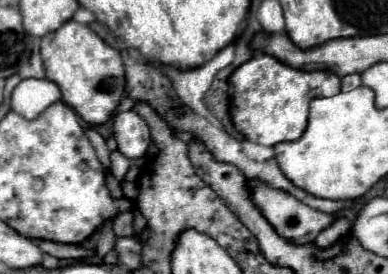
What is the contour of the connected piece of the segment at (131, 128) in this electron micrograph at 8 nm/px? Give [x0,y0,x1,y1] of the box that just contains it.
[114,111,152,159]

